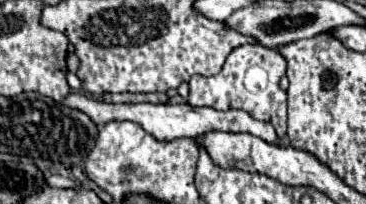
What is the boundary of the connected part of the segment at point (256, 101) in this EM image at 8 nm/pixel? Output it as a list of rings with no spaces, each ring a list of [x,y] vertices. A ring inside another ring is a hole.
[[[257,44],[239,46],[227,56],[227,62],[217,76],[213,76],[211,80],[205,80],[205,76],[193,76],[189,80],[187,102],[195,107],[245,110],[253,118],[273,124],[279,140],[283,140],[287,132],[287,94],[279,88],[279,78],[285,74],[285,68],[285,58],[277,50]]]

